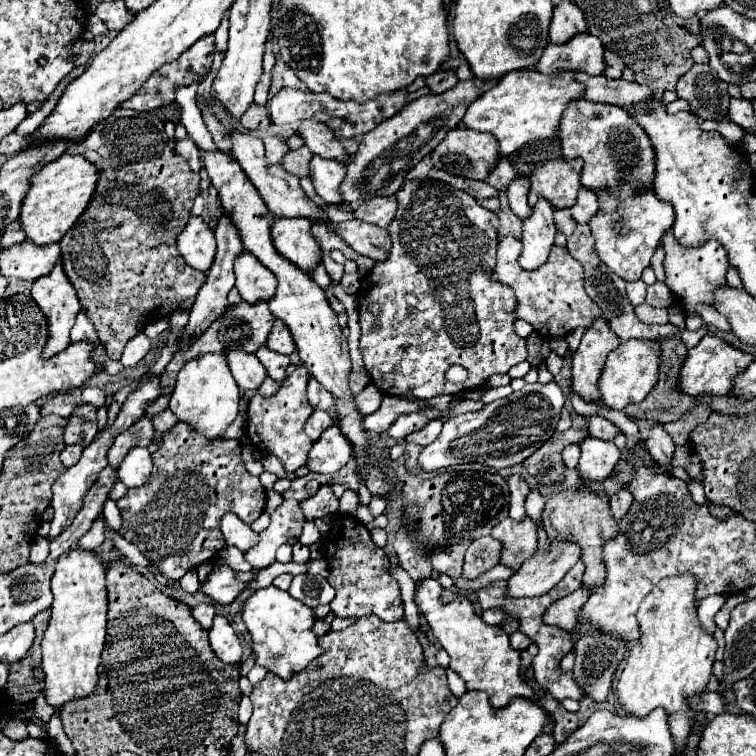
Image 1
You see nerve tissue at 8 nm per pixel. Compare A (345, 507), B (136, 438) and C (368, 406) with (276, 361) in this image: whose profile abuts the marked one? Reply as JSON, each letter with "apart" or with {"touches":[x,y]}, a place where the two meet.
{"A":"apart","B":"apart","C":"apart"}

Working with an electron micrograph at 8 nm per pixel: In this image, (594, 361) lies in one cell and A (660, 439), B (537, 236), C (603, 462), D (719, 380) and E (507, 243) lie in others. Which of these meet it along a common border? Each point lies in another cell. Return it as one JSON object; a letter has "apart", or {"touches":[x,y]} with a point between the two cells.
{"A":"apart","B":"apart","C":"apart","D":"apart","E":{"touches":[593,322]}}

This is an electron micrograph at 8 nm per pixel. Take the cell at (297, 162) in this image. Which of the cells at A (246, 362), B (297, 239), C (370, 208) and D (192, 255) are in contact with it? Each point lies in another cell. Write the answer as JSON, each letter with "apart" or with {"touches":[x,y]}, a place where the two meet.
{"A":"apart","B":"apart","C":"apart","D":"apart"}

